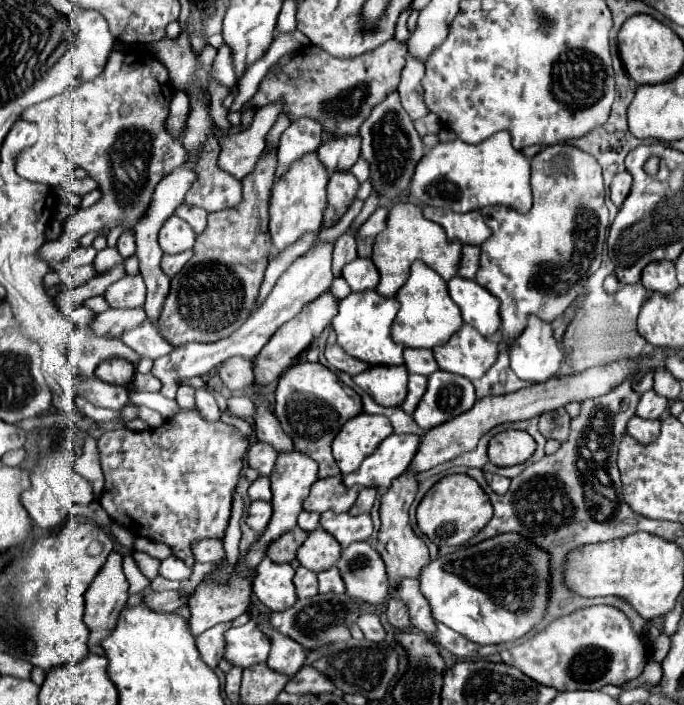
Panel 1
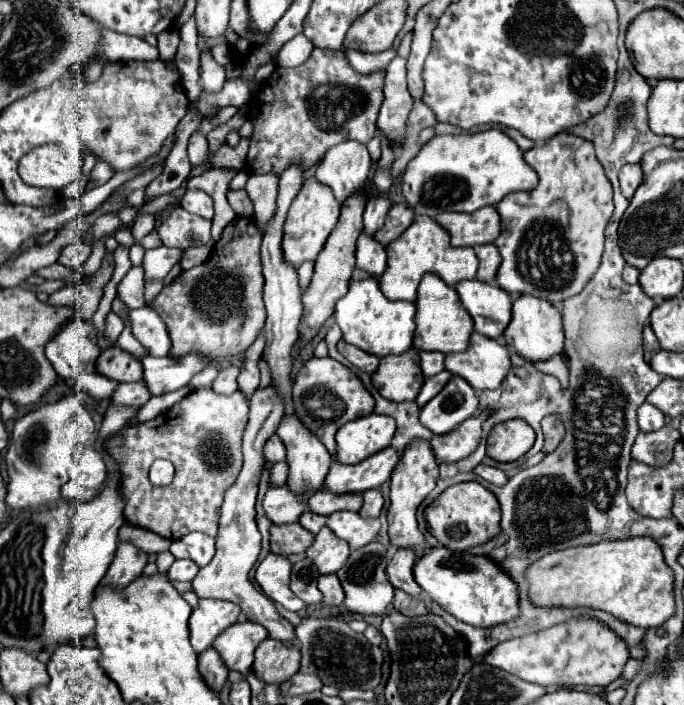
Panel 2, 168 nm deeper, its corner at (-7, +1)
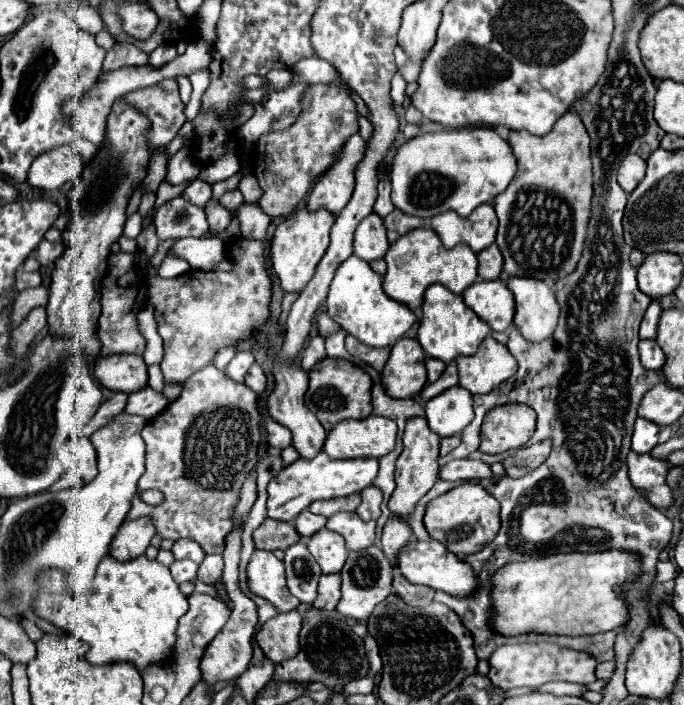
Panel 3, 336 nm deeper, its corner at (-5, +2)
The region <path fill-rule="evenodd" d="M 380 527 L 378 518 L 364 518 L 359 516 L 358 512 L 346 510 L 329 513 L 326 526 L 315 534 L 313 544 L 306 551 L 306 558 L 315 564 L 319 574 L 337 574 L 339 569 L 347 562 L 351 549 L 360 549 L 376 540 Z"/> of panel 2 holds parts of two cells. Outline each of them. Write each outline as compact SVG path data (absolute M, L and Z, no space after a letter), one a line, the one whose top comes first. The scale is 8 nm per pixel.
M346 510L329 513L326 527L356 550L376 540L381 524L378 518L364 518L358 512Z
M324 526L315 534L313 544L306 551L306 558L315 564L319 574L337 574L345 565L351 549L346 541L334 536L331 529Z

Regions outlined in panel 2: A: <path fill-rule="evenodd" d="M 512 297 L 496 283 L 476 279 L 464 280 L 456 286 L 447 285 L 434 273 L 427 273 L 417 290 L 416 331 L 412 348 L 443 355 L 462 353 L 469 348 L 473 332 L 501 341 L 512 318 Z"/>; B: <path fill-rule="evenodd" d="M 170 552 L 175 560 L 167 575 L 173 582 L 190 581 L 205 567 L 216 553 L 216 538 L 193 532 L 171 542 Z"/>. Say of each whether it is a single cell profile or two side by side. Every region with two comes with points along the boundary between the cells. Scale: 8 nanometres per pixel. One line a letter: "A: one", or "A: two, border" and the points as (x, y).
A: two, border (455, 286), (454, 289), (460, 303), (472, 318), (474, 331)
B: two, border (176, 560), (178, 558), (188, 558), (200, 567)

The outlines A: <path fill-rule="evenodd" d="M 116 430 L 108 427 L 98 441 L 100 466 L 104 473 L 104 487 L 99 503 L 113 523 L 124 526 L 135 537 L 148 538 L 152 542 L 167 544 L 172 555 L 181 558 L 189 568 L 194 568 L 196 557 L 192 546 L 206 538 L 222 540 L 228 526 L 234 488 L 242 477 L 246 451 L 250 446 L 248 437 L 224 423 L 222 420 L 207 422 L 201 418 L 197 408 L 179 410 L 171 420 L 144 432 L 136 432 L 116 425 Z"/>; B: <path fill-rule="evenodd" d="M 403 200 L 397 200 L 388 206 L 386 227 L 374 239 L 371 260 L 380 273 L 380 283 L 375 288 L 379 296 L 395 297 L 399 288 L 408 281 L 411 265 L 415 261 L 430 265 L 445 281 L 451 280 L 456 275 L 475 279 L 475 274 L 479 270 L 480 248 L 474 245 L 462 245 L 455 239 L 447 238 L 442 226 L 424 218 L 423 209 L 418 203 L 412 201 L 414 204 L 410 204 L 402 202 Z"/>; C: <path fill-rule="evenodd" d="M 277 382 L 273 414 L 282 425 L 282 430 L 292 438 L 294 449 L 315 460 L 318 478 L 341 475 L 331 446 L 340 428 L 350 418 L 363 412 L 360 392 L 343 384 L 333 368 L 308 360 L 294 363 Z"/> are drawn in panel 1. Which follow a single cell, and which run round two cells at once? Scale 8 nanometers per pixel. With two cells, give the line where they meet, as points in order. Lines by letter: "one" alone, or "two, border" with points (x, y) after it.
A: one
B: two, border (463, 245), (460, 251), (457, 274)
C: one

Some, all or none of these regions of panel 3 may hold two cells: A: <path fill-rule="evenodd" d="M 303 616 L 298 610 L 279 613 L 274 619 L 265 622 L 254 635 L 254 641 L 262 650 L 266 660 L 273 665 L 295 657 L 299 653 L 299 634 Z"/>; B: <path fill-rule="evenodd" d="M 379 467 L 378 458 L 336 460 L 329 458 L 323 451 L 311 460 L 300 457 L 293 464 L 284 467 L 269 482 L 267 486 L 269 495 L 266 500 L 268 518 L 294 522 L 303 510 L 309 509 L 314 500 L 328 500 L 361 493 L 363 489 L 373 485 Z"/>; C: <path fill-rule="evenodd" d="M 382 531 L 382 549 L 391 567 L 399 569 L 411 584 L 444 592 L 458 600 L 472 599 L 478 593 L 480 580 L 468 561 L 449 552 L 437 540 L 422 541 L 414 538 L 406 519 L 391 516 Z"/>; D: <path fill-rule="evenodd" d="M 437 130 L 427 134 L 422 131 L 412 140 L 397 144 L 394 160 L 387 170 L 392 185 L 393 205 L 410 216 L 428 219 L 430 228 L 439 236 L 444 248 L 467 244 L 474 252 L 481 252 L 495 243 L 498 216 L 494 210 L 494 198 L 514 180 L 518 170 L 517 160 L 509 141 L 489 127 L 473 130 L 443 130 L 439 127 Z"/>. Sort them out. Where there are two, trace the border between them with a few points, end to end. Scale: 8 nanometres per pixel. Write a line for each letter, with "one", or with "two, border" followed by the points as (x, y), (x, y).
A: one
B: one
C: two, border (413, 536), (398, 553), (395, 563), (396, 568)
D: two, border (493, 203), (481, 203), (465, 216), (448, 210), (435, 215), (429, 220)

